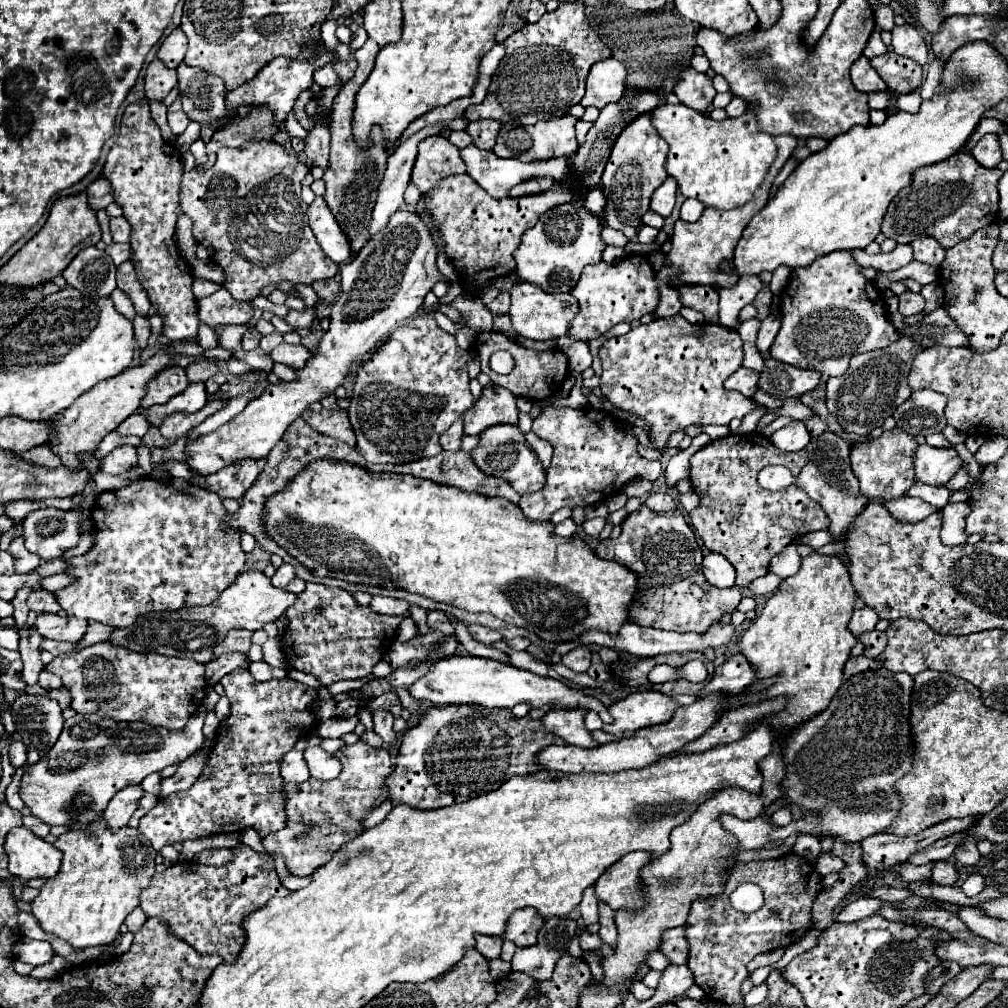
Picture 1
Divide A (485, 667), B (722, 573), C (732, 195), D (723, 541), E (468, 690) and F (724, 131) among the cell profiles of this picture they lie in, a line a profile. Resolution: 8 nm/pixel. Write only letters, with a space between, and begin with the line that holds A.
A E
B
C F
D

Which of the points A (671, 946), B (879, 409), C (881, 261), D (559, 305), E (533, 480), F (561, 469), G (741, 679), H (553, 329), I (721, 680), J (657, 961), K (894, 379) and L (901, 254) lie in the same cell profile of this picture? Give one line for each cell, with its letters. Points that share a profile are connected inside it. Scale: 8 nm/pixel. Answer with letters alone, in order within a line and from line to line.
A
B K
C L
D H
E
F
G I
J

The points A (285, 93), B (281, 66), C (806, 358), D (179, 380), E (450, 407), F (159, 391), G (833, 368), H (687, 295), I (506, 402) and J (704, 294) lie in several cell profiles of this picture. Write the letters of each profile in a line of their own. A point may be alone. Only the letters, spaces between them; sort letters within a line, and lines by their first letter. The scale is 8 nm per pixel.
A B
C G
D F
E
H J
I

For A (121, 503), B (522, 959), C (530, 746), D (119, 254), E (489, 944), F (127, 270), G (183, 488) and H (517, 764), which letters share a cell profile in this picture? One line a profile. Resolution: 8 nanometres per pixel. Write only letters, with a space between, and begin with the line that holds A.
A G
B
C H
D
E
F

